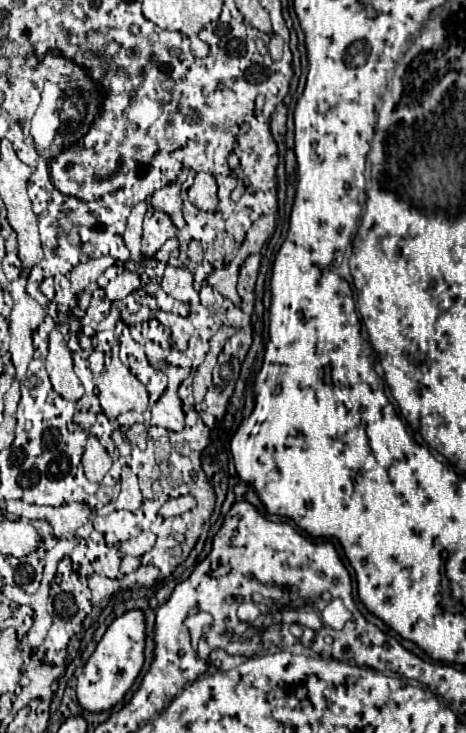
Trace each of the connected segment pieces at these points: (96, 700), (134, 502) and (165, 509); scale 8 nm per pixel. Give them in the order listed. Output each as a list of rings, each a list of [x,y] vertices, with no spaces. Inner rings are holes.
[[[133,608],[123,612],[109,624],[95,652],[87,660],[83,674],[77,680],[79,704],[89,712],[109,710],[111,706],[121,702],[125,692],[133,686],[137,674],[143,668],[143,662],[145,662],[145,616],[143,610]]]
[[[120,482],[120,493],[116,501],[104,507],[105,514],[115,510],[136,510],[141,507],[143,497],[138,482]]]
[[[177,498],[166,502],[160,509],[159,513],[162,517],[168,518],[178,514],[183,514],[189,510],[189,506],[186,506],[186,502],[182,502],[182,499]]]

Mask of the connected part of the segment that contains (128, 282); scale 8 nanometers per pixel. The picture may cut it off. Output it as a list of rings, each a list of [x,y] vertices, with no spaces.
[[[126,270],[107,285],[107,297],[112,302],[118,301],[140,288],[141,281],[137,278],[137,272]]]

